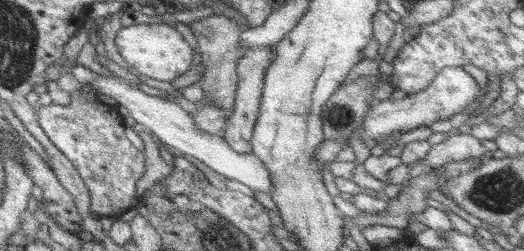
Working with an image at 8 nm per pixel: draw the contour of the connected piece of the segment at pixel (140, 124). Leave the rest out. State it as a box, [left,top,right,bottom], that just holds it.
[90,75,271,195]

